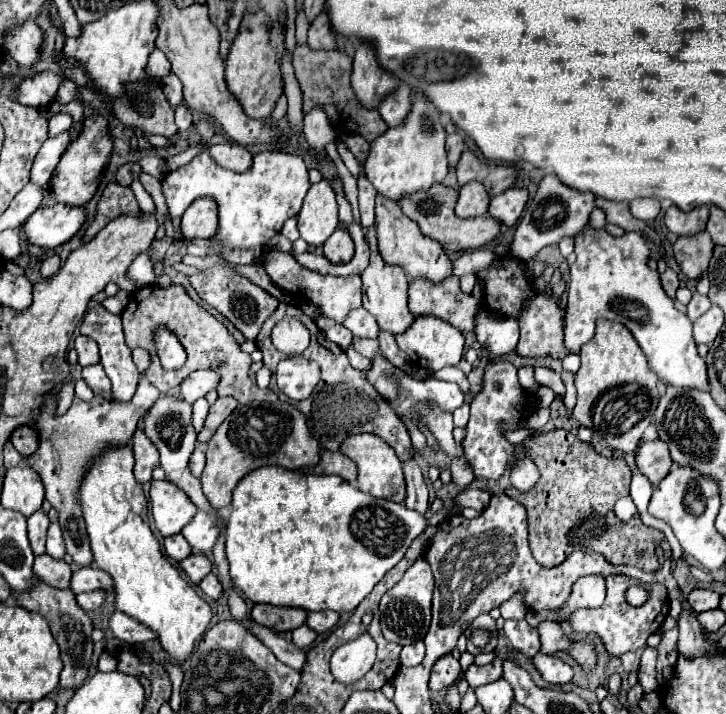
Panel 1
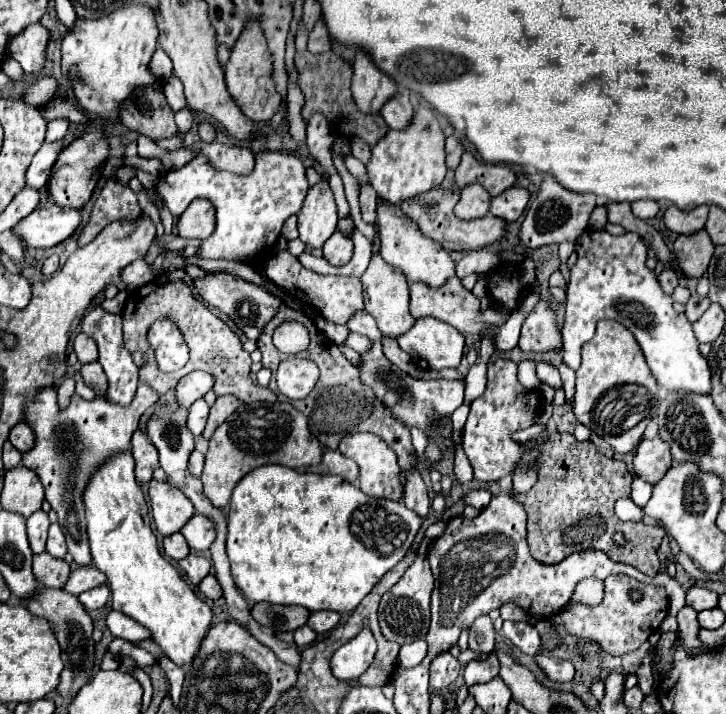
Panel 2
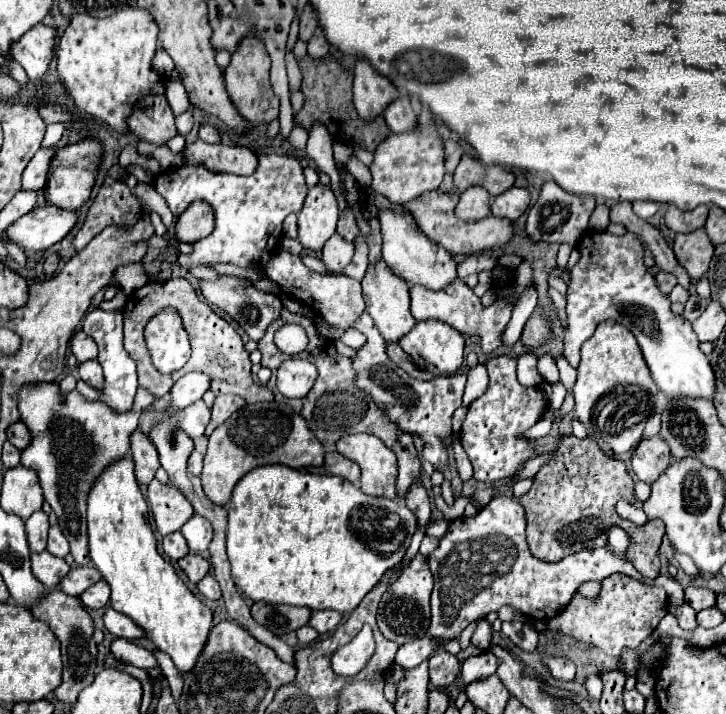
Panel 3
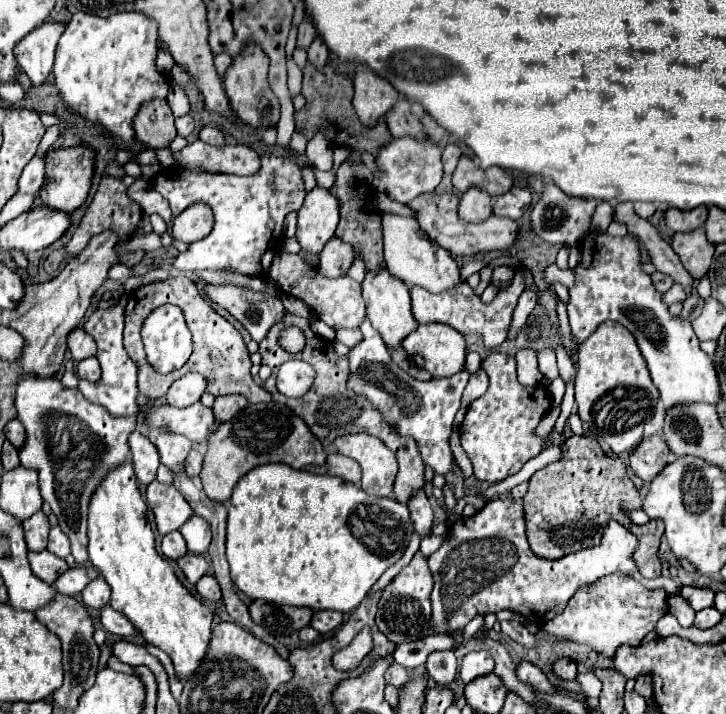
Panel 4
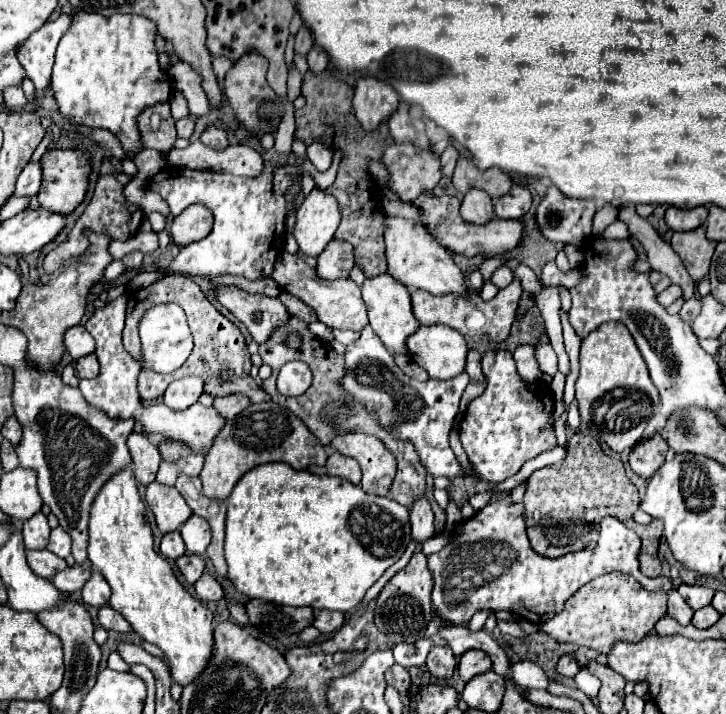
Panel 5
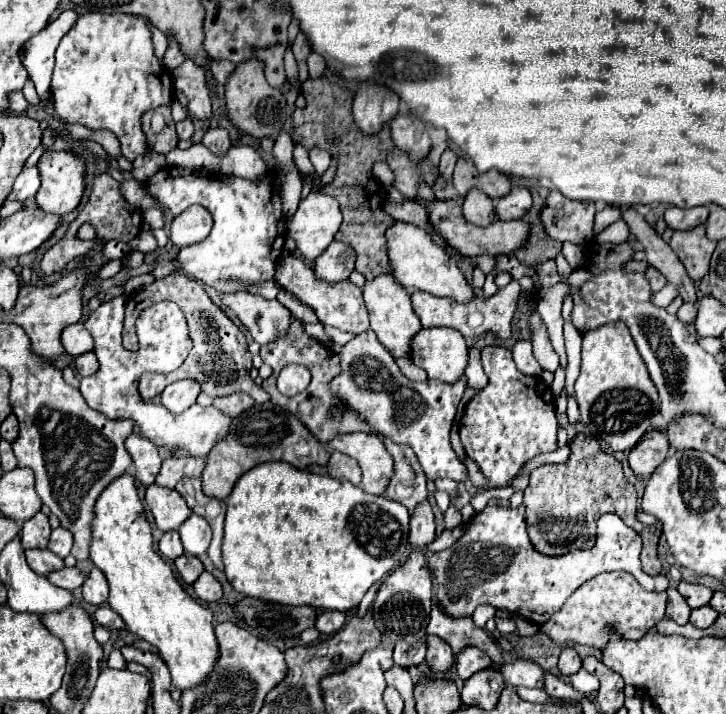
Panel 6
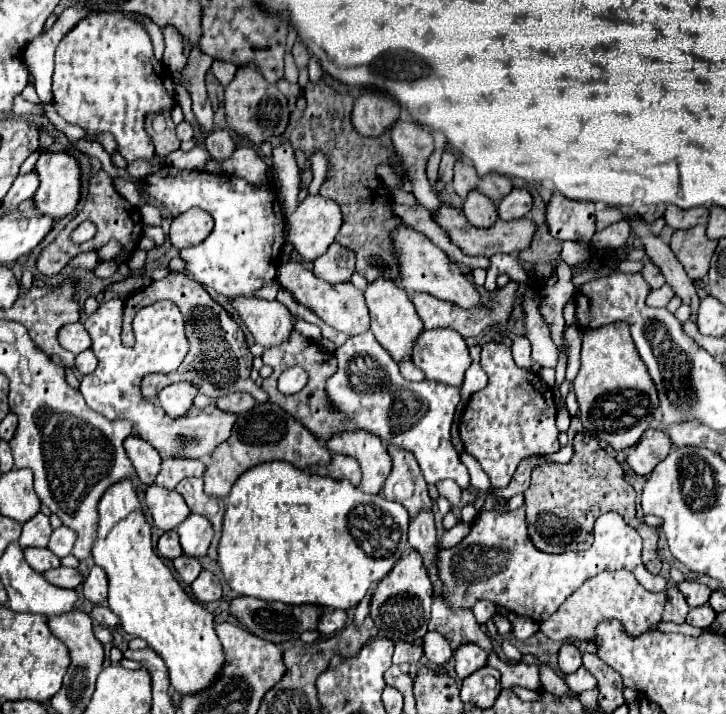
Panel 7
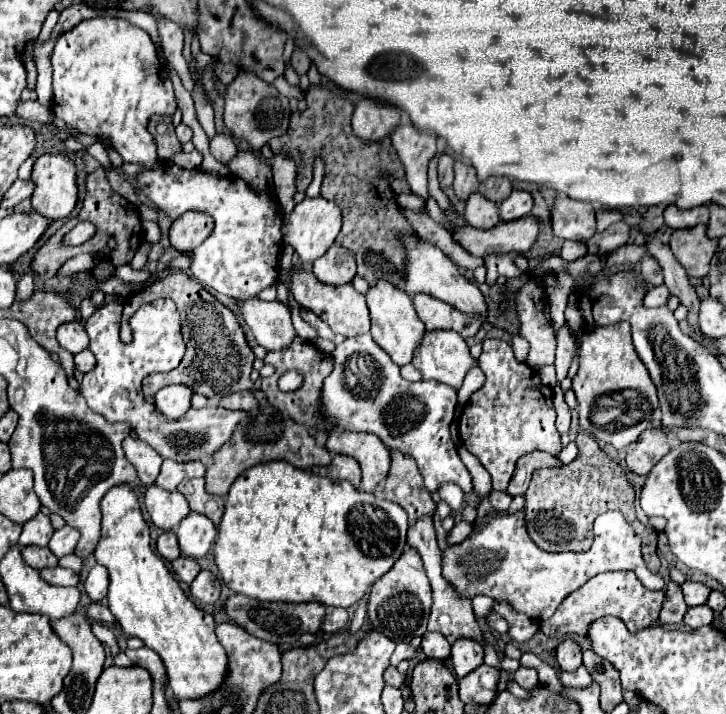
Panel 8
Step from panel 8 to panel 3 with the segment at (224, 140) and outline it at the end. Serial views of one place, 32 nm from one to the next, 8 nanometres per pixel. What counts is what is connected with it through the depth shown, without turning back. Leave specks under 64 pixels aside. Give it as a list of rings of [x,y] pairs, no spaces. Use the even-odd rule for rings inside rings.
[[[204,124],[204,126],[200,128],[200,140],[208,142],[208,144],[220,144],[220,134],[218,134],[218,130],[216,130],[214,126]]]

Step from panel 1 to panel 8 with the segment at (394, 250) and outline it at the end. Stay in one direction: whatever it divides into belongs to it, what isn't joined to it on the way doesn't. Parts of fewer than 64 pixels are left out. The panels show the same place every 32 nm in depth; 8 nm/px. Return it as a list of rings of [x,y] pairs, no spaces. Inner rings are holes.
[[[404,238],[404,242],[408,248],[408,268],[406,268],[408,278],[406,278],[404,290],[408,294],[424,292],[424,294],[430,294],[430,296],[454,306],[456,310],[460,310],[466,316],[478,316],[478,318],[488,316],[488,304],[486,304],[484,294],[480,292],[478,284],[468,280],[466,276],[462,276],[458,272],[458,266],[452,260],[448,260],[440,248],[430,246],[426,242],[416,242],[414,238]]]

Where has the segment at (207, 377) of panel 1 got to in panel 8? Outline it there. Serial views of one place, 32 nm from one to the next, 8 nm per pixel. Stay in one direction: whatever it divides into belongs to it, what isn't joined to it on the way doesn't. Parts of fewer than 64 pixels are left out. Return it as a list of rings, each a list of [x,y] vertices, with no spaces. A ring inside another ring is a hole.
[[[176,384],[176,386],[166,386],[162,390],[156,392],[154,396],[154,404],[156,408],[172,420],[178,420],[180,416],[186,414],[186,410],[190,408],[190,398],[192,398],[194,390],[184,386],[184,384]]]

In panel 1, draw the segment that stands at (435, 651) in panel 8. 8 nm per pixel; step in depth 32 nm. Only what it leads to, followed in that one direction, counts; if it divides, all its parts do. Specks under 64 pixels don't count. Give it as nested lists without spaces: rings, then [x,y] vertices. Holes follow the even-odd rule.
[[[444,654],[432,666],[430,690],[438,692],[438,690],[444,690],[444,688],[452,686],[458,680],[458,674],[460,674],[460,662],[452,654]]]

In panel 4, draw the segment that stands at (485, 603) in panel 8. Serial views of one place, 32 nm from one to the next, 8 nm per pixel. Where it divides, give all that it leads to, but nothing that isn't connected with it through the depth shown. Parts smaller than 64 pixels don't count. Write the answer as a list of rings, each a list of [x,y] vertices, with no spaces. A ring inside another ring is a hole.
[[[477,615],[474,619],[472,619],[463,629],[464,640],[468,641],[470,636],[475,635],[480,627],[484,624],[484,621],[485,615]]]

